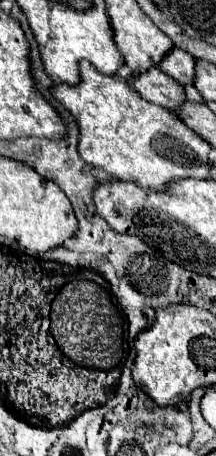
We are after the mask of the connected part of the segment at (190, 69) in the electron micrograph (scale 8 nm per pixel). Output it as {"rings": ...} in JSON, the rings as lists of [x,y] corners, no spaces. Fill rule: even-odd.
{"rings":[[[174,48],[160,62],[160,70],[168,72],[180,84],[192,84],[192,80],[194,80],[194,66],[196,66],[196,58],[192,54],[188,54],[186,50],[180,50],[180,48]]]}

